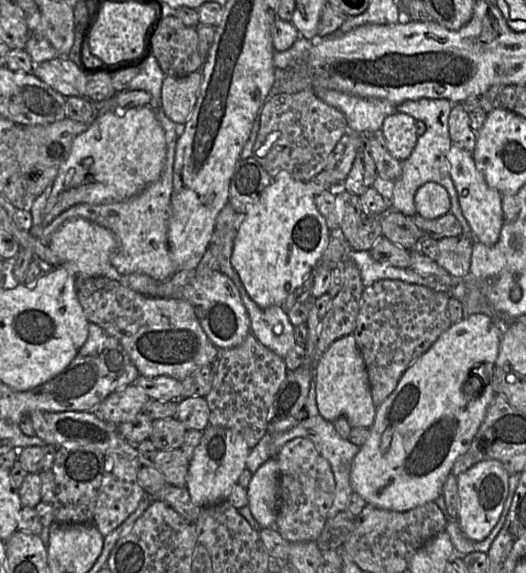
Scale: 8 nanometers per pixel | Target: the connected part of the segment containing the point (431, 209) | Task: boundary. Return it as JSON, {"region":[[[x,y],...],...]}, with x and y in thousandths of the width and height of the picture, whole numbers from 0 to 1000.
{"region":[[[827,318],[798,325],[787,342],[793,373],[808,382],[829,382],[856,368],[856,346],[850,332]]]}

